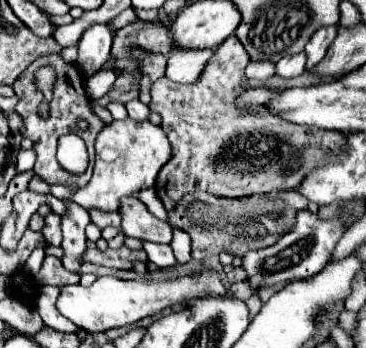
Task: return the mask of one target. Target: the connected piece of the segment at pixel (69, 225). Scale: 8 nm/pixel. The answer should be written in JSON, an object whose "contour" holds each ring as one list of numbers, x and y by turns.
{"contour":[[65,198,61,200,65,204,65,214,61,216,61,228,63,228,63,266,71,272,79,272,81,264,81,254,87,248,87,238,85,238,85,226,91,222,89,212,81,208,77,202]]}

